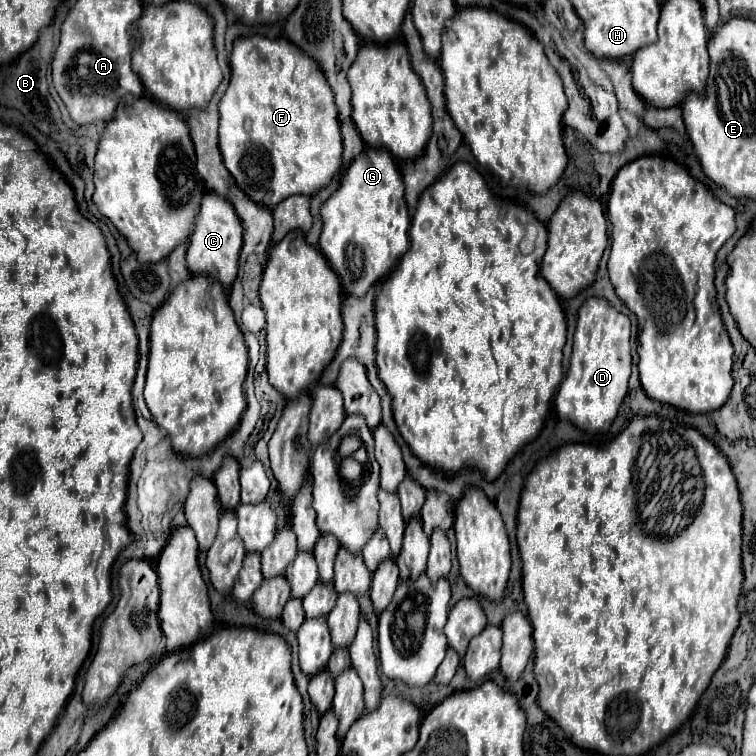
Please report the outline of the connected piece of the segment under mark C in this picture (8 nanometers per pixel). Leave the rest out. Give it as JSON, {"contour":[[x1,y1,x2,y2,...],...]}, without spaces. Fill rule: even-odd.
{"contour":[[213,192,203,194,201,210,195,216,195,228,189,238,189,248,187,248,187,266,193,274,209,274,217,278,225,288,229,288,237,276,239,268,239,250,243,244,243,228,241,220,237,218,237,212,225,198]]}

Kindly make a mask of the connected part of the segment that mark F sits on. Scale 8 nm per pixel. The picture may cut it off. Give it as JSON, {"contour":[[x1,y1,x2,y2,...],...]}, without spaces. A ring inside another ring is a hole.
{"contour":[[253,36,253,38,237,38,233,44,233,52,231,52,231,82,219,102,219,150,223,156,223,164,225,168,231,172,231,176,235,178,237,186,257,204,273,208,279,202,283,202,285,198,293,196,293,194,305,194,311,196,315,192,319,192,321,188,325,188,331,178,335,176,335,172,339,172,341,168,341,132,339,132,339,120,337,120,337,106,335,106,335,94,331,90,331,86,325,82,325,76,321,74,317,62,313,62,313,58,309,58,309,54,305,54,303,50,297,50,297,46,293,46,293,42,279,38,279,40,269,40,263,36]]}

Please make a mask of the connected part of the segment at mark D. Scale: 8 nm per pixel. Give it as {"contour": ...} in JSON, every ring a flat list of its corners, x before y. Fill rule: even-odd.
{"contour":[[587,298,579,308,577,330,573,336,573,354,567,376,557,392,555,408,559,416,571,418,585,432,609,430,627,394,631,376,629,330,629,318,617,312,605,298]]}

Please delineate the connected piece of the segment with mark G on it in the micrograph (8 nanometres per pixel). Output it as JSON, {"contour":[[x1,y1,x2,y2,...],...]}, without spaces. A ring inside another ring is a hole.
{"contour":[[365,148,365,154,349,166,349,170,343,172,339,188,331,194,331,198,321,206,321,220,323,230,319,238,319,248,329,260,331,268,341,278,345,294,363,296,375,282,385,278,401,260,401,256,409,250,409,212,403,198,403,182,399,168,393,162,391,154,385,154,385,150,371,150]]}

